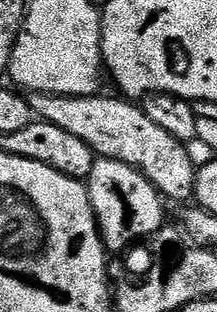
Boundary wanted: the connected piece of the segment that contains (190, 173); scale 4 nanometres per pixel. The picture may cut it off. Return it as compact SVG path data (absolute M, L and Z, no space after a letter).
M43 91L29 96L30 104L35 116L43 123L56 125L56 129L64 129L64 133L72 133L72 137L80 137L95 153L95 156L115 159L126 162L130 166L143 173L155 188L161 192L167 200L171 199L194 199L194 182L198 176L198 167L190 156L191 148L181 143L172 133L160 129L152 117L148 117L137 102L126 97L109 99L105 93L89 95L88 97L72 97L71 95L49 95Z

